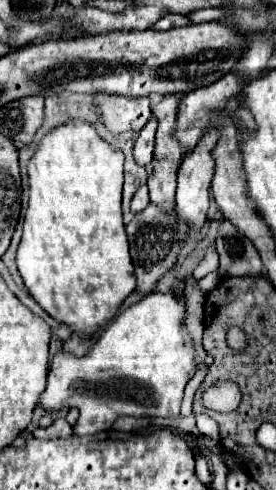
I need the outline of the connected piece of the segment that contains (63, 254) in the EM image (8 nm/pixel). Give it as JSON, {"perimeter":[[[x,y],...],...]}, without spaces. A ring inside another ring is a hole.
{"perimeter":[[[67,120],[61,126],[51,128],[39,142],[39,148],[35,150],[33,158],[29,160],[29,206],[27,206],[27,214],[25,214],[25,222],[23,222],[23,236],[21,236],[21,244],[17,250],[17,268],[19,274],[25,282],[25,288],[29,290],[29,294],[37,300],[37,304],[55,320],[71,326],[73,332],[81,332],[81,334],[93,334],[97,328],[105,326],[117,312],[117,308],[121,306],[121,302],[135,290],[135,274],[133,274],[133,262],[129,256],[129,242],[125,236],[125,224],[123,224],[123,212],[121,212],[121,186],[123,186],[123,152],[109,144],[107,140],[103,140],[99,136],[99,132],[95,130],[95,126],[87,120]]]}

